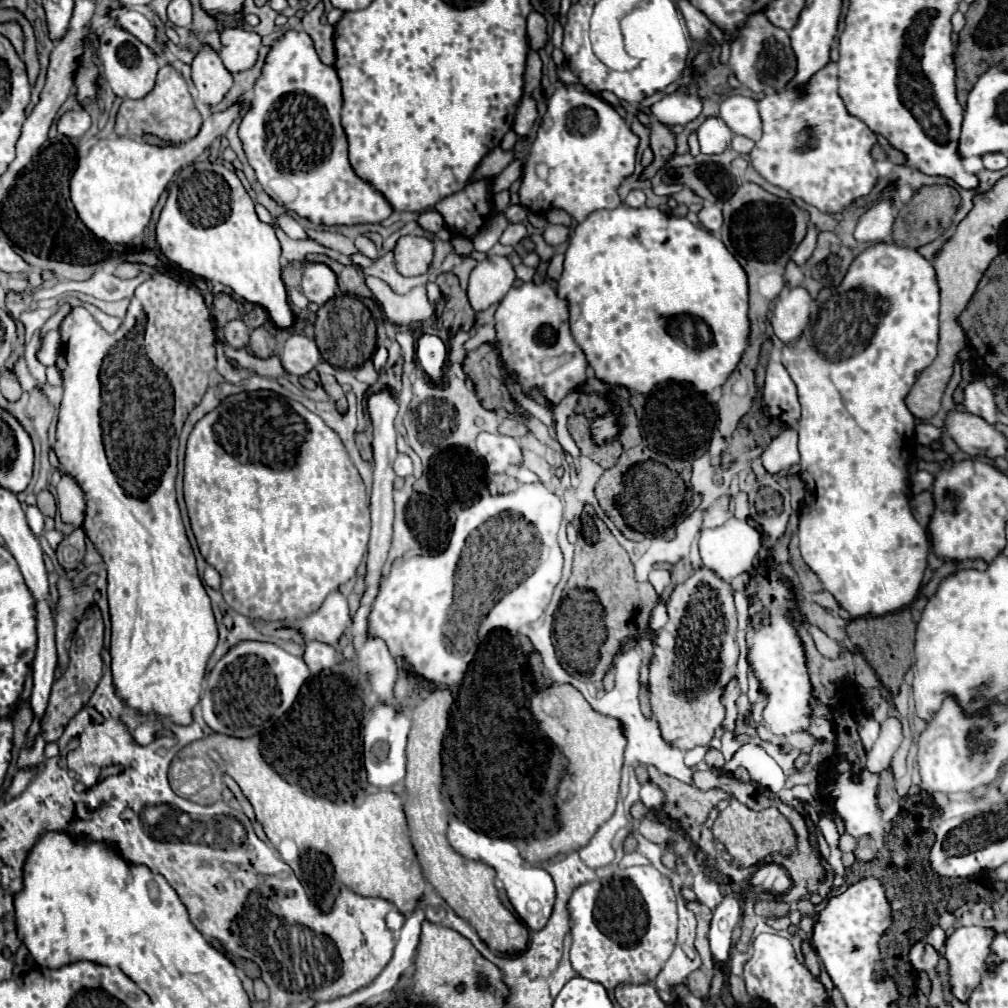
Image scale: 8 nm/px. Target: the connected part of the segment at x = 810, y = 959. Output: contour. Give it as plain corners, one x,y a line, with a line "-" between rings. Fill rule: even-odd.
804,941
802,949
804,949
804,955
806,955
806,967
818,977
818,975
820,975
820,965
818,965
818,957
816,957
816,953
812,951
812,947
810,947
808,941

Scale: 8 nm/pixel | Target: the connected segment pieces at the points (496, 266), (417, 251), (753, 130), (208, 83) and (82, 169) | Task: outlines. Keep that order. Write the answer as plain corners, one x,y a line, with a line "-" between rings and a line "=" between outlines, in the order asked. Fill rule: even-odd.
486,257
470,273
468,299
476,313
500,303
508,289
514,285
514,267
506,257
=
404,235
394,249
396,269
402,275
424,275
434,257
434,243
428,237
=
732,95
720,103
718,113
726,125
752,141
758,141
762,137
762,119
758,115
758,103
752,97
744,95
=
202,45
192,61
192,81
198,89
198,101
216,105
232,87
232,75
210,45
=
198,105
202,115
200,133
182,145
148,145
130,137
108,137
100,139
86,157
78,161
78,167
70,181
70,199
82,223
98,239
118,245
128,243
142,235
152,209
156,207
160,195
166,191
174,173
184,165
190,165
204,149
222,133
228,131
230,123
238,117
238,105
222,113
206,113
205,105

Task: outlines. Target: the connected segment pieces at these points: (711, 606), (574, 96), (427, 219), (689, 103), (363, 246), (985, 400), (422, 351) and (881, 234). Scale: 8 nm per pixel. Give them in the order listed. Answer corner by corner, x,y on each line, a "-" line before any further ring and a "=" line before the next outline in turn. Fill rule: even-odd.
706,567
678,585
666,605
670,619
654,639
656,659
650,665
648,683
650,703
662,737
688,751
696,745
708,745
724,719
720,697
726,683
736,675
740,655
736,643
736,607
730,583
724,583
=
576,85
558,87
548,101
546,115
538,127
536,139
532,143
532,149
530,149
530,155
524,167
522,185
518,191
520,205
538,215
546,215
550,209
564,209
578,223
584,221
586,215
592,211
616,209
622,203
618,197
618,187
624,179
628,179
634,173
638,143
640,143
638,135
628,127
628,123
618,115
618,111
610,103
606,103
604,99
-
538,163
544,163
548,167
546,179
540,179
536,175
=
424,211
420,217
418,217
418,223
420,223
420,227
424,229
424,231
428,231
428,233
436,233
436,231
440,231
440,229
444,229
446,225
444,225
444,221
442,221
442,215
438,213
438,211
=
686,89
676,91
674,95
666,95
662,101
654,103
652,115
664,125
686,125
696,119
702,111
702,99
696,95
688,95
=
358,237
354,243
356,243
356,247
358,247
358,251
360,251
362,255
366,255
366,257
370,257
370,259
374,259
374,257
378,255
378,249
376,249
376,245
374,245
370,239
=
973,381
964,389
964,407
968,413
982,417
986,423
996,425
994,395
983,381
=
422,335
418,337
416,359
422,365
424,373
434,381
442,383
442,369
446,363
446,345
436,335
=
886,189
882,199
860,217
860,221
856,225
856,233
854,233
856,241
878,243
878,241
884,241
892,233
894,211
892,211
890,195
892,195
892,191

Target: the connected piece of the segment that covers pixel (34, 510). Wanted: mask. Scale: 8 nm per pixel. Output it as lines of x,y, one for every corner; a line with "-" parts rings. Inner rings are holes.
28,507
26,509
26,521
30,525
30,531
38,537
44,531
44,515
38,511
38,507

